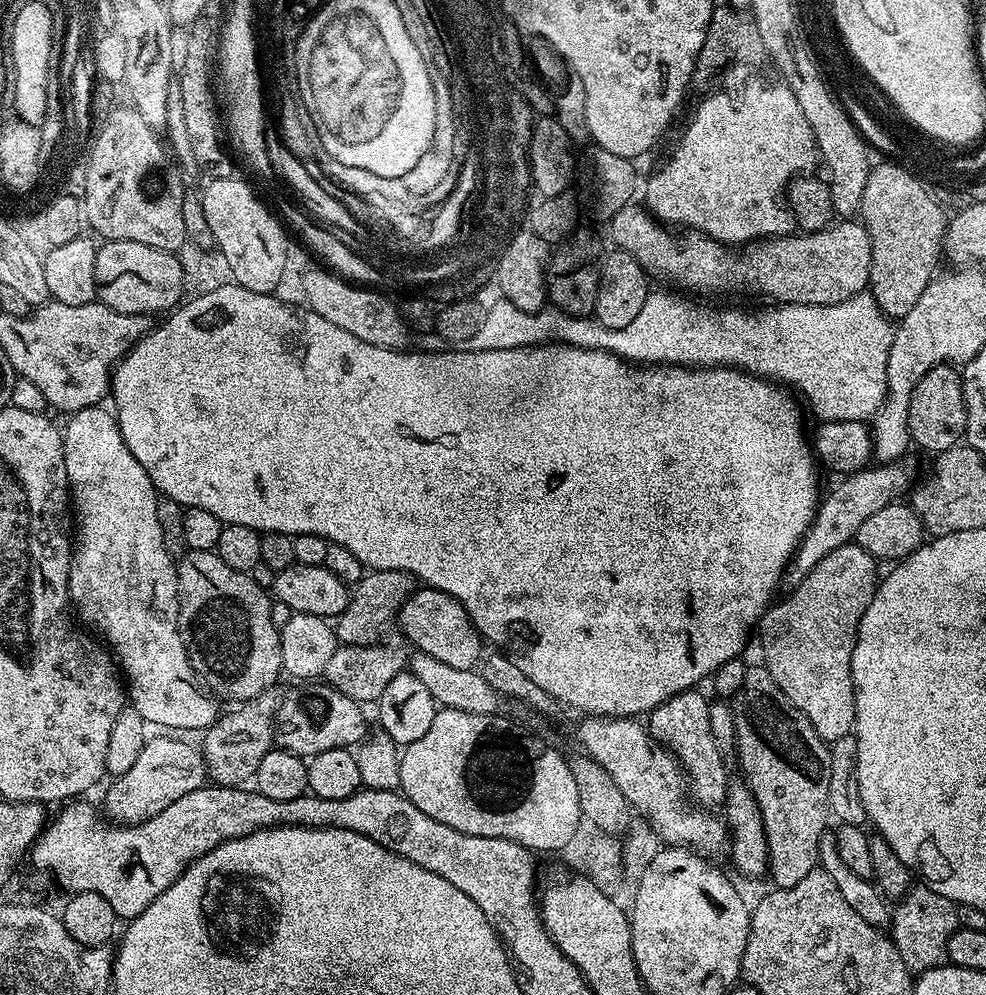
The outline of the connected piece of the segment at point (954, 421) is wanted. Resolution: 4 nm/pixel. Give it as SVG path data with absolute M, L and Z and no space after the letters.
M939 364L922 374L922 380L910 394L908 407L908 434L913 445L939 454L956 447L964 440L966 406L962 398L960 372L953 365Z

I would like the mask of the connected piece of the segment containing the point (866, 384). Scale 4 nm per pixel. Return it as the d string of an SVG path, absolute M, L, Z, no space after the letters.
M865 290L854 294L850 298L846 298L846 302L838 302L837 304L786 304L783 306L768 306L765 312L715 312L712 308L699 308L696 304L690 304L686 300L682 300L675 291L672 292L656 292L649 291L646 298L646 306L642 306L642 314L638 314L638 318L634 318L634 322L630 322L624 328L607 328L602 326L599 320L589 318L587 316L572 316L568 312L555 306L545 306L538 312L527 312L526 310L518 310L518 306L514 306L514 302L498 306L496 309L491 309L488 313L488 320L484 320L479 331L467 340L467 347L471 350L510 350L511 348L529 348L535 344L573 344L579 348L601 348L603 352L609 352L615 356L621 356L633 364L641 366L691 366L693 368L711 368L713 366L727 366L729 368L739 368L745 372L750 372L754 376L763 376L765 380L773 381L781 386L787 386L793 393L804 395L803 403L809 404L812 407L812 412L821 421L826 420L863 420L871 421L878 409L884 405L884 401L888 398L888 383L886 382L886 358L890 358L890 342L894 331L894 324L889 317L884 315L884 312L878 306L878 302L874 302L871 291Z

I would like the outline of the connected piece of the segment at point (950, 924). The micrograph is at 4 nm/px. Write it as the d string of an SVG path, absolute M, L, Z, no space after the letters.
M917 884L909 888L890 912L891 942L898 950L902 962L906 962L909 972L913 974L939 968L945 963L948 960L950 938L960 927L956 913L957 905L953 904L950 898L930 890L927 884Z

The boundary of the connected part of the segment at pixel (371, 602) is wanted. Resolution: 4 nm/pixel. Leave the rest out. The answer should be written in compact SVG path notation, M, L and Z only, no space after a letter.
M372 570L353 587L346 610L334 624L337 647L324 675L332 688L359 704L379 701L387 683L408 662L408 643L400 629L399 612L417 586L416 576L408 572Z

